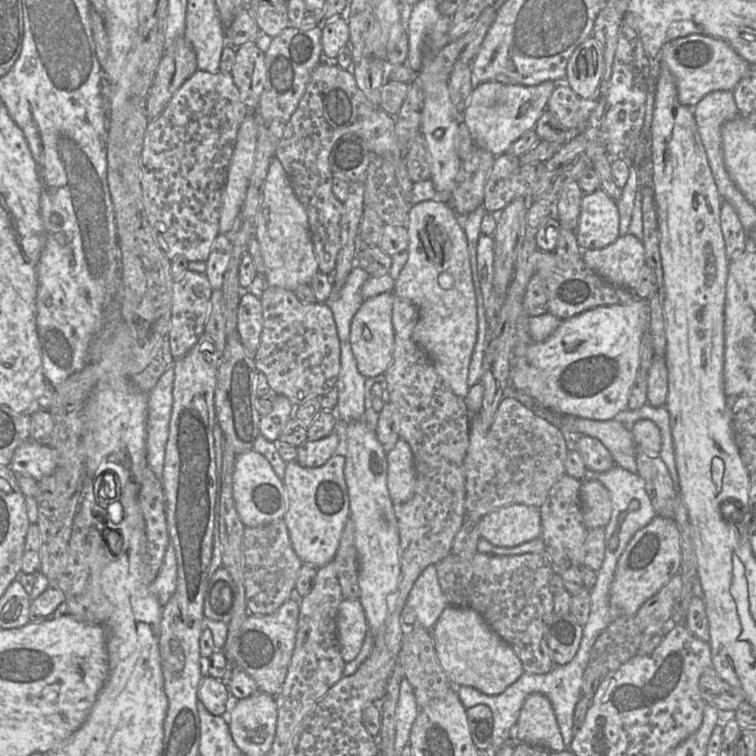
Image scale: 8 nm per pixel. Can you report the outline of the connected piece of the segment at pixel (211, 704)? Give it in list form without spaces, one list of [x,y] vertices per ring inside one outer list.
[[[205,675],[198,687],[197,698],[215,716],[226,716],[230,708],[230,693],[225,680]]]

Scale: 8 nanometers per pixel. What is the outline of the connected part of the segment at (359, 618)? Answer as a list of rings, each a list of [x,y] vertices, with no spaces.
[[[342,599],[338,608],[337,635],[344,662],[357,657],[368,631],[368,621],[360,601]]]

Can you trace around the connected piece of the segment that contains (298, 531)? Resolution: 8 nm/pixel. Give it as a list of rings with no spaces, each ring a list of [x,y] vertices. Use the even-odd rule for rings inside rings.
[[[331,456],[325,464],[315,468],[302,467],[296,460],[286,463],[283,484],[288,506],[283,520],[287,526],[292,548],[304,564],[320,568],[334,559],[341,533],[349,519],[349,497],[344,477],[345,457]]]

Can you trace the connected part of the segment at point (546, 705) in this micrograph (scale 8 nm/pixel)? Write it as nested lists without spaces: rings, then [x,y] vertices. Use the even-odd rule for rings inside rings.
[[[530,694],[524,701],[515,728],[516,742],[545,747],[554,752],[566,749],[550,700],[540,694]]]

